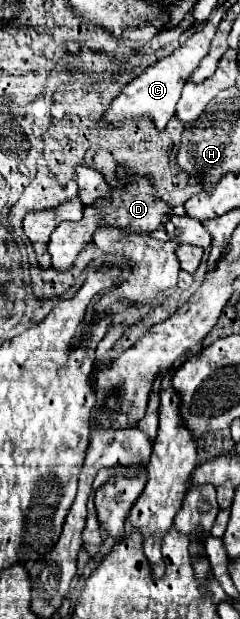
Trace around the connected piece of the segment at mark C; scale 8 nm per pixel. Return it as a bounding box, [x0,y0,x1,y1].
[104,19,218,129]

